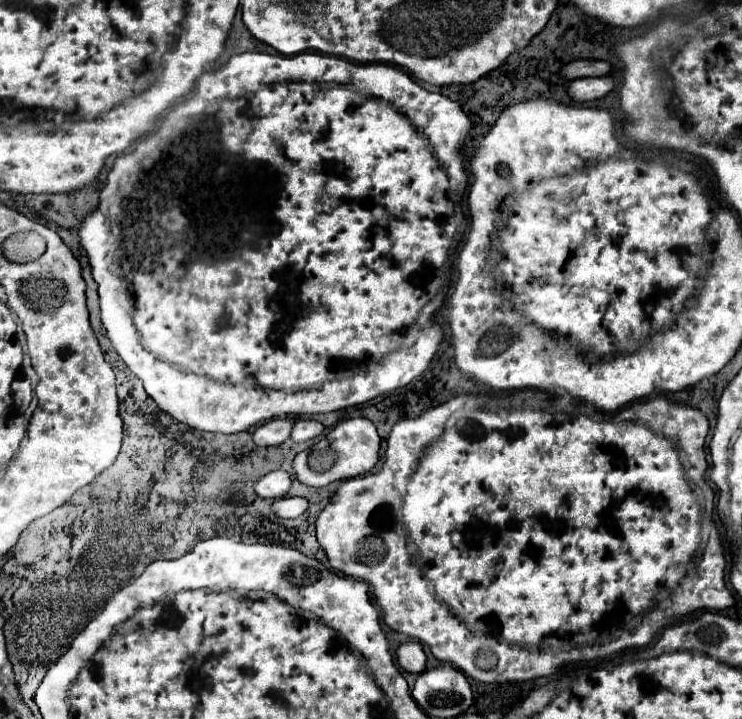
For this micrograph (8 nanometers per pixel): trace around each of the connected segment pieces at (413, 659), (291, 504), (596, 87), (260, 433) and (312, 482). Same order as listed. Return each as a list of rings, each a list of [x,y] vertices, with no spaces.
[[[408,642],[408,644],[402,644],[396,652],[398,656],[398,664],[406,670],[406,672],[424,672],[426,668],[426,654],[422,650],[422,644],[418,642]]]
[[[280,498],[272,504],[272,512],[278,518],[298,518],[308,508],[304,498]]]
[[[604,76],[604,78],[578,78],[568,84],[566,94],[574,102],[590,102],[590,100],[606,96],[614,86],[616,86],[616,82],[608,76]]]
[[[288,418],[270,420],[270,422],[266,422],[254,430],[254,434],[252,434],[254,444],[256,446],[278,446],[290,436],[292,426],[294,426],[294,422]]]
[[[350,418],[338,422],[322,442],[296,454],[292,466],[296,478],[302,484],[320,488],[336,480],[348,480],[352,476],[362,476],[370,472],[376,466],[378,458],[380,458],[380,436],[376,432],[376,426],[368,418]]]

